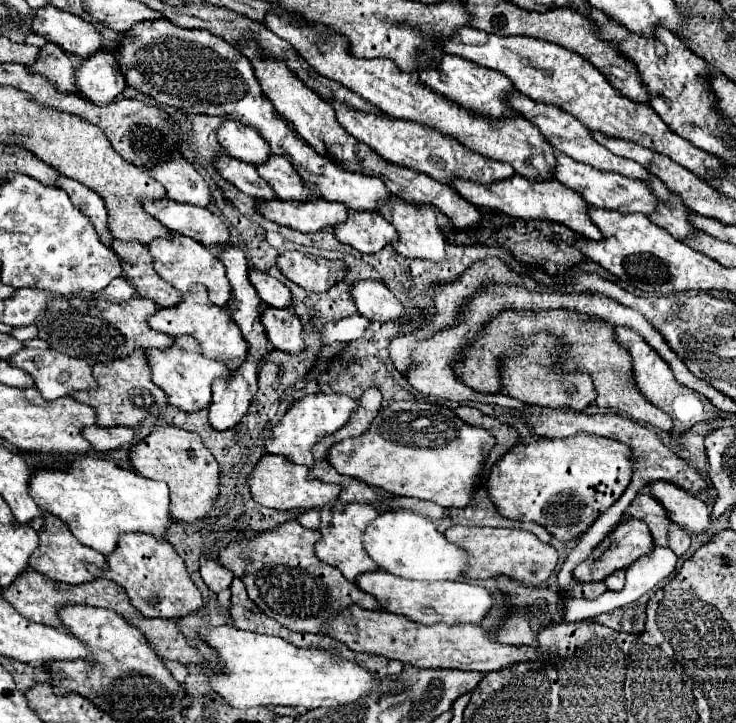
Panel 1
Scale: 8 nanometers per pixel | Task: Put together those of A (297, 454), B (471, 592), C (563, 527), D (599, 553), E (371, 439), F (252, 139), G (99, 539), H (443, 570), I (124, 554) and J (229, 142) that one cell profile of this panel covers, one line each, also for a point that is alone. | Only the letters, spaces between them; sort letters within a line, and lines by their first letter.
A
B
C
D
E
F J
G
H
I

